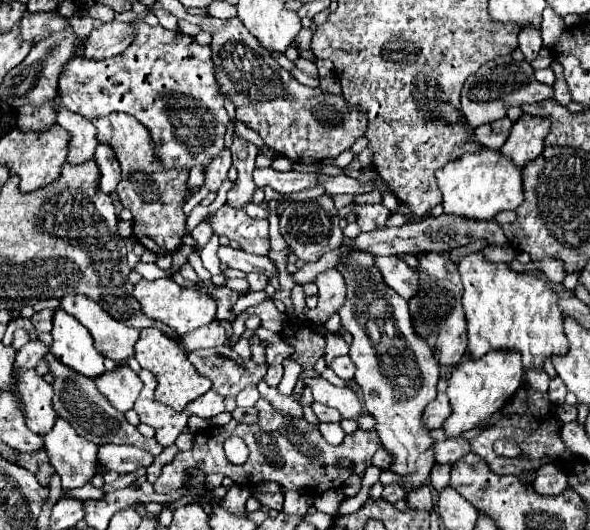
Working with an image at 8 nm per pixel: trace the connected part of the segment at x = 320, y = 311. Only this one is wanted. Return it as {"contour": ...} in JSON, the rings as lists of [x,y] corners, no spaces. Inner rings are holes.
{"contour":[[[337,269],[321,273],[315,279],[315,285],[319,287],[319,305],[314,309],[305,307],[305,315],[309,321],[323,325],[329,319],[329,315],[337,313],[341,309],[341,303],[345,303],[347,287],[343,275]]]}

